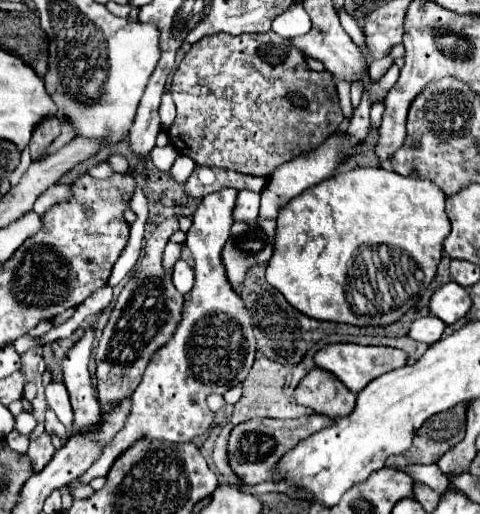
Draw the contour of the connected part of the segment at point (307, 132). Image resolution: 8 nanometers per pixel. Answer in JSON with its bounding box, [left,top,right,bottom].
[169,32,343,176]

